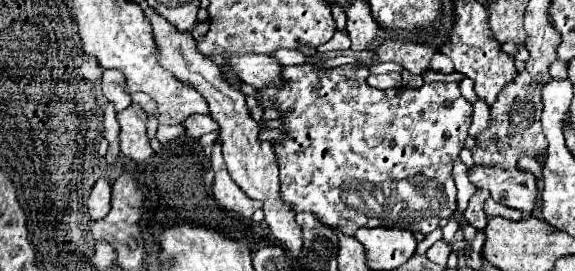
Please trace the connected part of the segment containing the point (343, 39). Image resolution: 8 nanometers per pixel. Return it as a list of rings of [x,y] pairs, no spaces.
[[[335,31],[331,41],[325,43],[325,45],[319,45],[317,51],[319,53],[327,53],[327,51],[337,51],[337,49],[349,49],[351,47],[351,41],[349,41],[349,35],[343,33],[343,31]]]

